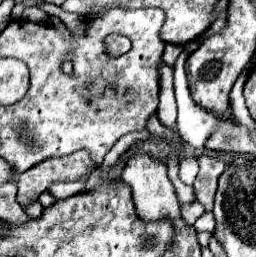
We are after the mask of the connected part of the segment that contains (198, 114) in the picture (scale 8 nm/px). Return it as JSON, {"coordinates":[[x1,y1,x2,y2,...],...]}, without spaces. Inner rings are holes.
{"coordinates":[[185,50,177,58,173,66,174,91,178,103,178,135,194,149,202,149,204,141,212,135,216,127,216,117,204,111,194,103,188,91,185,63,189,53]]}

